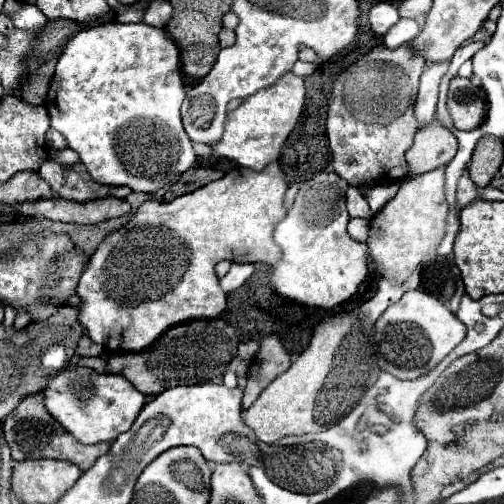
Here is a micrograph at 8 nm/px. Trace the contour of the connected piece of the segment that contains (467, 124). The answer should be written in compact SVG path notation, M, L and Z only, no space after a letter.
M454 78L448 90L446 106L458 130L474 130L480 126L486 114L484 100L478 94L470 92L468 86L474 86L468 78Z

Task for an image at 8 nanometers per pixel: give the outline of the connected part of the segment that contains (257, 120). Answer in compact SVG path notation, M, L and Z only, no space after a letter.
M292 72L280 78L276 86L258 90L252 98L246 98L236 110L228 112L222 138L210 146L214 156L234 160L236 164L252 170L262 170L266 164L278 160L282 144L286 142L288 134L292 132L302 114L304 98L306 98L304 80Z

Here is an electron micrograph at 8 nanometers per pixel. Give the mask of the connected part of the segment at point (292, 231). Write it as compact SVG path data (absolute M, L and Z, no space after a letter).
M322 172L306 180L298 190L294 208L288 210L286 218L274 230L274 240L282 248L282 258L272 268L272 286L280 296L330 310L348 300L368 276L366 244L346 234L346 224L350 220L346 212L348 188L348 182L338 174Z

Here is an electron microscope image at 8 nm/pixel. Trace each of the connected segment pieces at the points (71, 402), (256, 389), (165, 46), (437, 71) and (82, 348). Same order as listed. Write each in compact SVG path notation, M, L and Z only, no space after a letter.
M68 366L50 378L42 394L46 396L48 412L82 444L114 442L120 432L130 430L146 404L146 396L130 386L124 376L98 374L80 366Z
M274 334L264 336L260 350L248 370L248 382L246 382L246 390L242 398L242 408L248 410L254 404L254 400L262 394L262 390L288 368L290 368L290 354L284 350L280 340Z
M100 24L96 28L88 28L78 32L64 48L58 64L56 64L56 74L52 78L48 96L46 96L46 110L50 114L50 124L52 128L56 128L58 132L62 132L62 136L66 138L68 146L72 150L78 152L82 164L86 166L86 170L90 172L90 176L100 182L100 184L112 184L112 186L128 186L134 192L156 192L160 190L164 184L172 182L174 176L180 176L182 172L186 172L188 168L194 166L196 162L196 154L192 150L192 142L186 136L184 128L182 128L182 120L180 120L180 104L186 98L186 90L184 90L184 80L182 80L182 70L180 70L180 50L176 46L176 42L172 42L172 38L168 38L166 30L162 28L154 28L148 24Z
M448 62L432 64L422 72L420 88L418 88L416 104L414 104L414 116L420 128L434 118L436 102L438 102L438 84L440 84L440 78L446 74L446 70L448 70Z
M82 336L80 342L78 342L78 348L76 348L76 356L100 356L102 354L102 346L92 342L88 336Z

